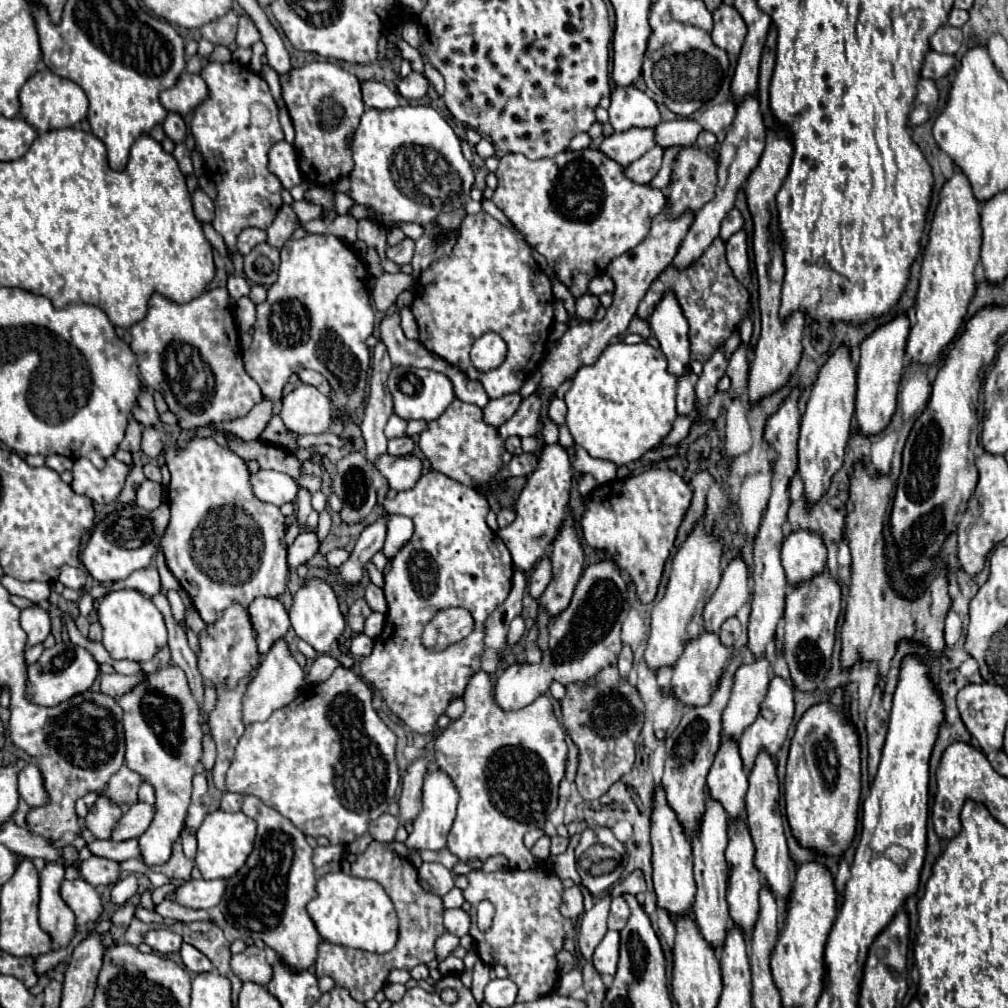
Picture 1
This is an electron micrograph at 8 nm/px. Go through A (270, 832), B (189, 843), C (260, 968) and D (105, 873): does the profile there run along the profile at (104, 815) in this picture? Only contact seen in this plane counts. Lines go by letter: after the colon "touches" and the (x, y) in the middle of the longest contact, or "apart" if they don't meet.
A: apart
B: apart
C: apart
D: apart

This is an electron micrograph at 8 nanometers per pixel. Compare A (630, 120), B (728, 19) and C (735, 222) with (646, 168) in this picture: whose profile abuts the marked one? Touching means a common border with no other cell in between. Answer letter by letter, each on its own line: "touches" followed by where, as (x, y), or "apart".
A: apart
B: apart
C: apart

